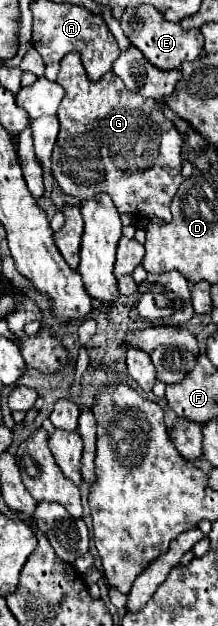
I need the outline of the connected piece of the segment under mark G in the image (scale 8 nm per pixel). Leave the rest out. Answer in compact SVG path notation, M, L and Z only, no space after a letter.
M68 53L60 61L58 83L64 87L66 95L58 107L60 133L52 153L52 177L66 195L74 195L80 201L92 199L98 193L108 193L118 209L118 213L130 213L146 219L172 220L170 201L184 181L180 175L182 169L182 137L176 131L174 123L168 121L162 113L162 107L156 107L154 101L144 99L140 93L132 93L120 83L120 79L110 71L100 81L92 83L86 77L80 55Z

